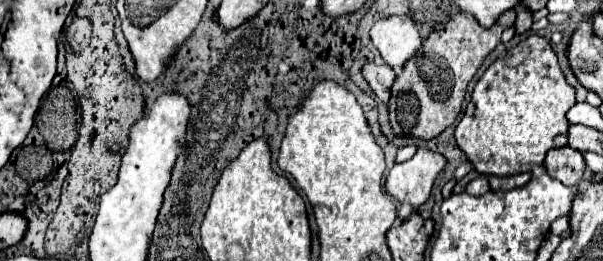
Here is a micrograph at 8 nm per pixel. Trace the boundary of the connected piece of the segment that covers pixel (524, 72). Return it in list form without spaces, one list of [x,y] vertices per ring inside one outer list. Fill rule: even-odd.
[[[528,35],[478,79],[470,107],[456,127],[456,143],[482,175],[532,171],[550,149],[568,143],[566,113],[574,103],[576,89],[566,81],[556,51],[544,37]]]

